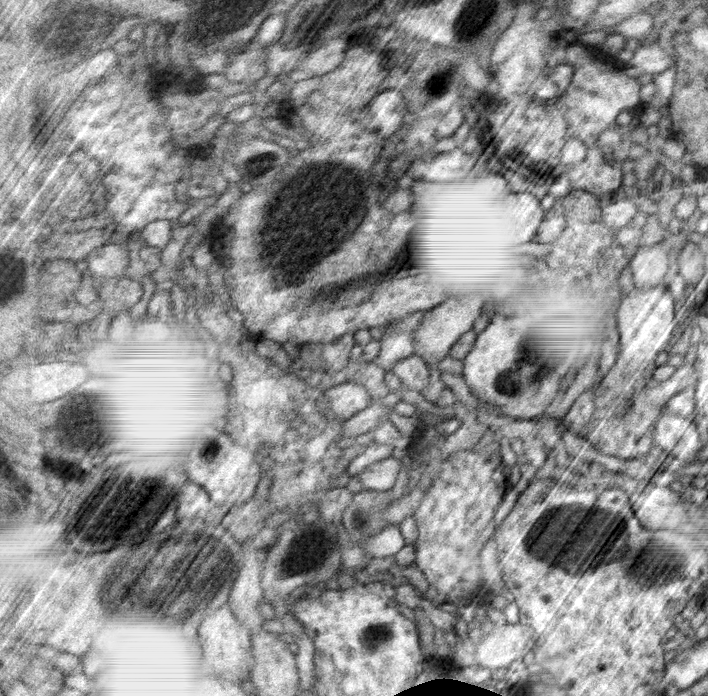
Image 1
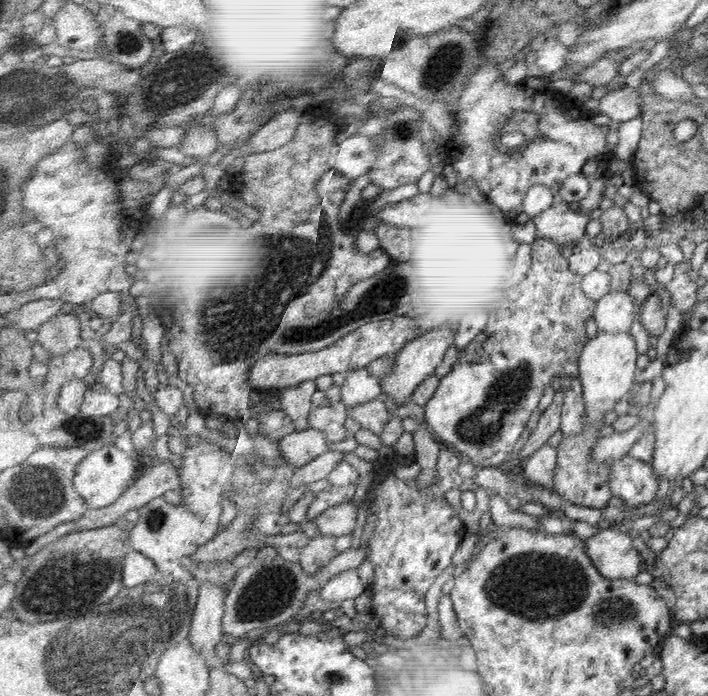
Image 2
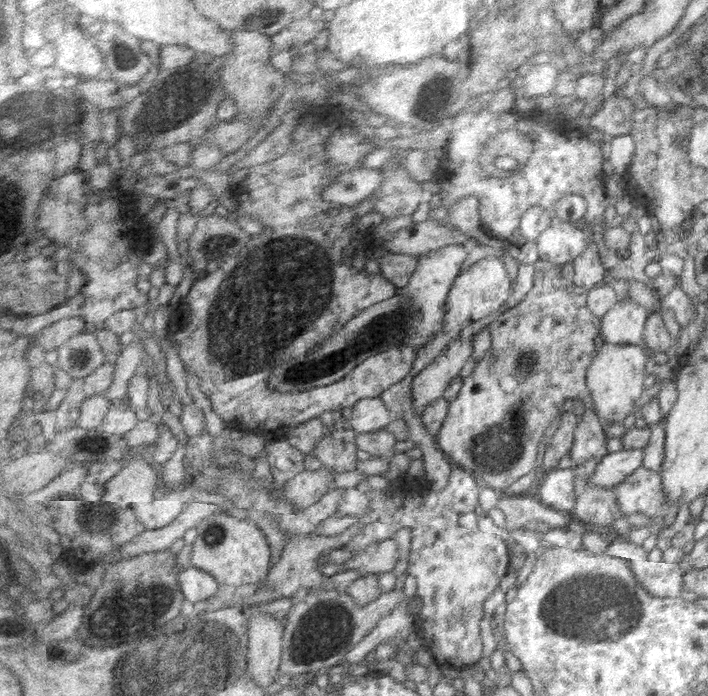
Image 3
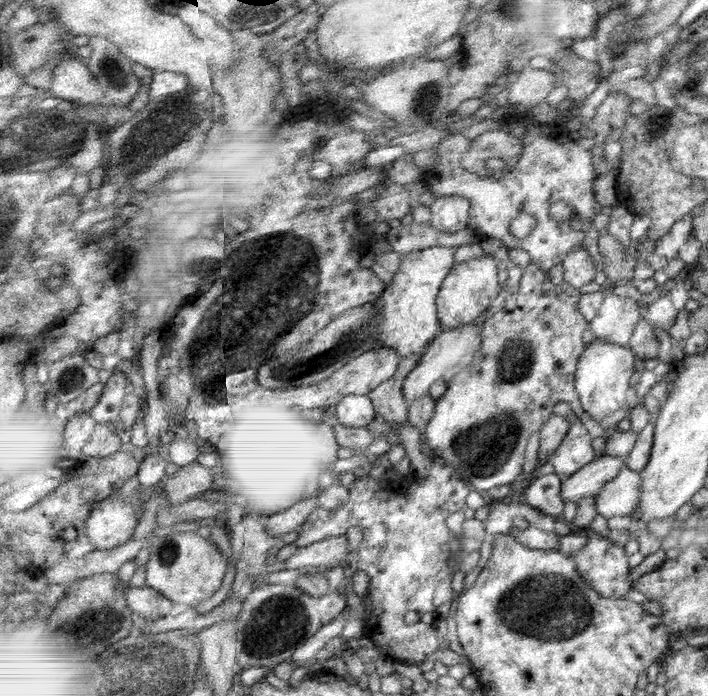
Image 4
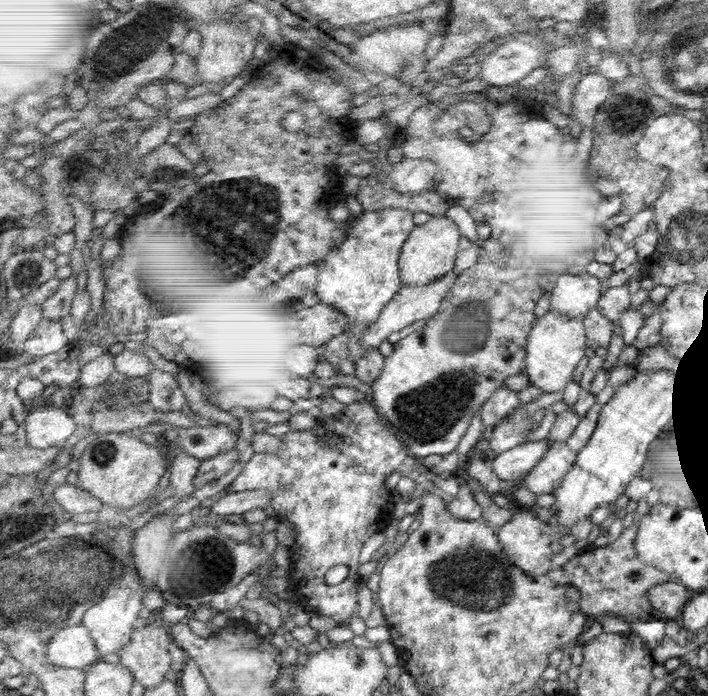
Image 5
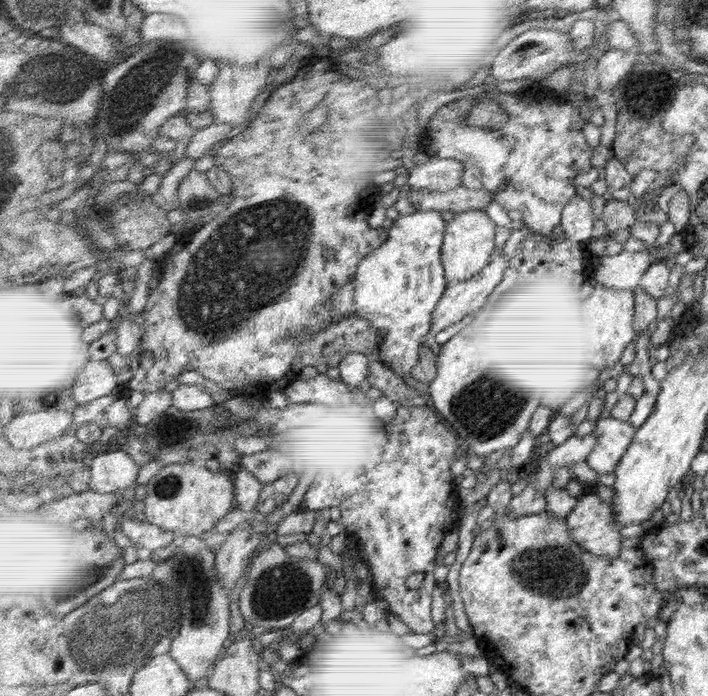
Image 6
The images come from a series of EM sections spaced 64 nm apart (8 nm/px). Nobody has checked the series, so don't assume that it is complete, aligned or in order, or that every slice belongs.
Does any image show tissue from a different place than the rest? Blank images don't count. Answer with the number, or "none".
none

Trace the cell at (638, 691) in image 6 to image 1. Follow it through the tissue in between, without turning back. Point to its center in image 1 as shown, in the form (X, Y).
(705, 656)

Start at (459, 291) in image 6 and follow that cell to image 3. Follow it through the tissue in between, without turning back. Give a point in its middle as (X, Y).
(429, 386)

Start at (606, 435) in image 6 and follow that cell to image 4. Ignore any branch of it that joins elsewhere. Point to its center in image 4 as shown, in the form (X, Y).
(619, 498)

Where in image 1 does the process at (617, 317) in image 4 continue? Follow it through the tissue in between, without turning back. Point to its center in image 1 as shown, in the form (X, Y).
(650, 267)

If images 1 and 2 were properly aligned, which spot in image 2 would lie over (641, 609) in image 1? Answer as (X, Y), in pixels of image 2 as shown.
(598, 658)

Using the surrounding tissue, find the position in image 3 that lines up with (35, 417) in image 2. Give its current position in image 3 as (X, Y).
(58, 438)

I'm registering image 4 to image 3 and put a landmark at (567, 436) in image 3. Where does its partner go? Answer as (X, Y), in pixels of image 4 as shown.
(553, 438)

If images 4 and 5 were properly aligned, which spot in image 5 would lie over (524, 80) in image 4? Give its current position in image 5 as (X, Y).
(505, 52)

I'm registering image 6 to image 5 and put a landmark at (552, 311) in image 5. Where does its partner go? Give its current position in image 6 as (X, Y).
(597, 293)

